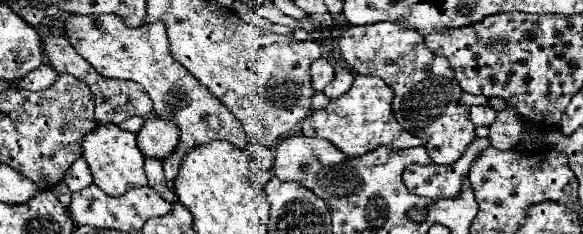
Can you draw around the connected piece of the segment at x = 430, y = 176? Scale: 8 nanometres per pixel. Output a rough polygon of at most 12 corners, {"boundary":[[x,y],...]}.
{"boundary":[[475,138],[451,166],[411,164],[403,182],[411,194],[455,198],[471,164],[489,148]]}

